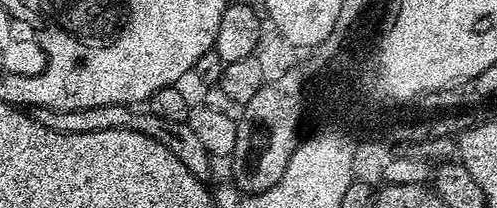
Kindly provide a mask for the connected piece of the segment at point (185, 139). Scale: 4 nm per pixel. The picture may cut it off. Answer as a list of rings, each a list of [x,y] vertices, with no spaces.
[[[92,104],[89,108],[76,110],[60,110],[47,106],[34,108],[32,115],[36,122],[40,122],[40,126],[48,126],[48,130],[56,130],[60,134],[92,134],[100,130],[139,132],[160,142],[168,150],[172,150],[172,154],[176,154],[176,158],[180,158],[180,162],[188,166],[188,170],[196,179],[203,182],[209,181],[212,157],[196,139],[196,133],[193,132],[189,122],[167,122],[165,118],[156,118],[156,114],[152,114],[149,110],[139,110],[129,104]]]

